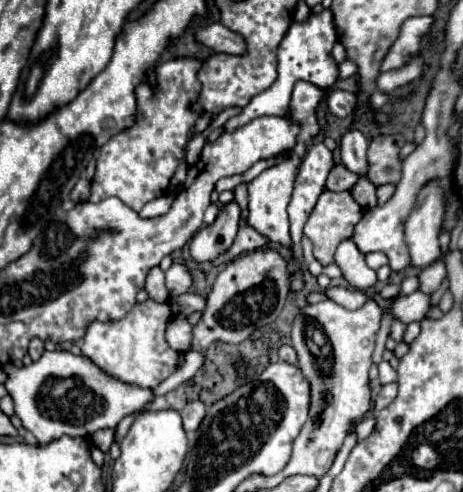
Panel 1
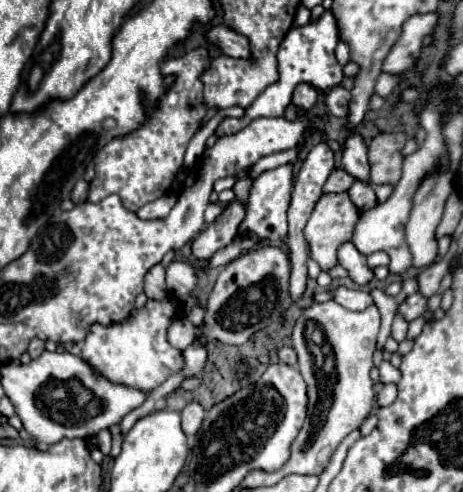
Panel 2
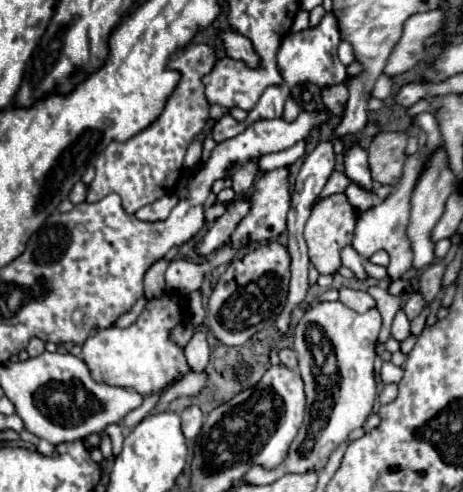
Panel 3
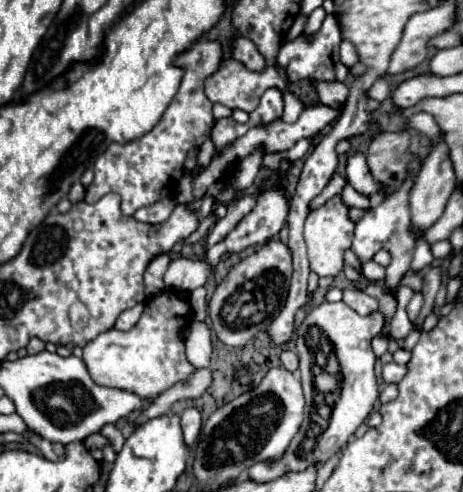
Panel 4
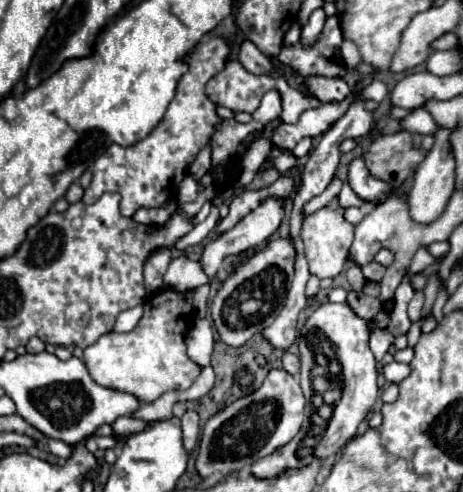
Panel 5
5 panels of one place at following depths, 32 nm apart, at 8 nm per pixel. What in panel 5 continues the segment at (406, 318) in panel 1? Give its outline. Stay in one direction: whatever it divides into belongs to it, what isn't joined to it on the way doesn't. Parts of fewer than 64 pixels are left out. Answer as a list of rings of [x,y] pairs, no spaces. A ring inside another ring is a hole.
[[[416,292],[416,294],[414,294],[414,298],[410,300],[410,306],[408,306],[408,316],[410,316],[410,320],[412,320],[412,322],[420,318],[422,306],[424,306],[424,292]]]

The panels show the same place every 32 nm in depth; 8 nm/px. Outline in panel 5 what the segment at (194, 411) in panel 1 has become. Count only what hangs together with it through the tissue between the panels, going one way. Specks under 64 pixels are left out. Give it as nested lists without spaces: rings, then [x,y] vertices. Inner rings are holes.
[[[188,410],[182,416],[182,432],[184,432],[184,448],[188,454],[192,454],[192,450],[198,444],[198,434],[200,434],[200,424],[198,424],[198,416],[194,410]]]

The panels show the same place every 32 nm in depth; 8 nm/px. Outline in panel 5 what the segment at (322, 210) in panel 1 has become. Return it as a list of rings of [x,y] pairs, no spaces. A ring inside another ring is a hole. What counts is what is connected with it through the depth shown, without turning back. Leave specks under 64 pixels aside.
[[[332,200],[328,206],[310,214],[302,224],[302,242],[306,260],[310,266],[310,274],[318,278],[336,278],[344,270],[344,262],[348,258],[348,248],[354,240],[354,226],[344,220],[344,208],[340,208],[338,200]]]

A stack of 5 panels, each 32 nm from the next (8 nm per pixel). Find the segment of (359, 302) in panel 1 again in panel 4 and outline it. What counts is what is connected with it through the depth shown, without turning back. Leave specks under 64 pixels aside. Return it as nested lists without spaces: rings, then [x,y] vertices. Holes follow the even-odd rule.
[[[344,290],[344,304],[348,304],[360,316],[368,316],[378,310],[378,300],[362,290]]]

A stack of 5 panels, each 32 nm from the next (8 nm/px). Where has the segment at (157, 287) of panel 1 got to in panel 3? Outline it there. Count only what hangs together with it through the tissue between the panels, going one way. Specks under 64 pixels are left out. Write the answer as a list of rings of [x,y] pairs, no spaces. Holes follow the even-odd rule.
[[[162,258],[148,268],[148,272],[144,276],[144,294],[146,294],[148,300],[156,298],[156,296],[162,296],[166,292],[164,272],[166,272],[168,264],[169,262],[165,258]]]

